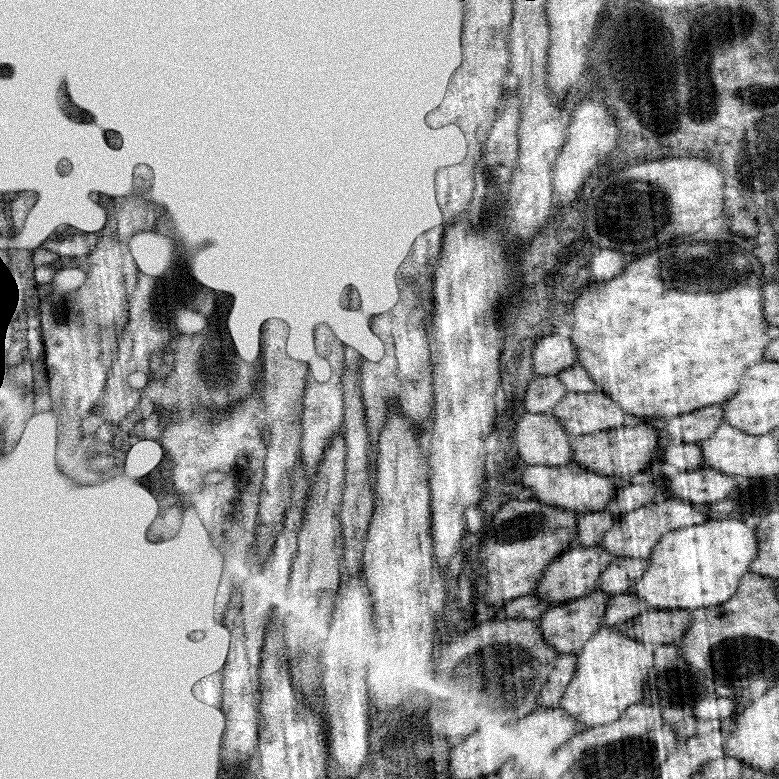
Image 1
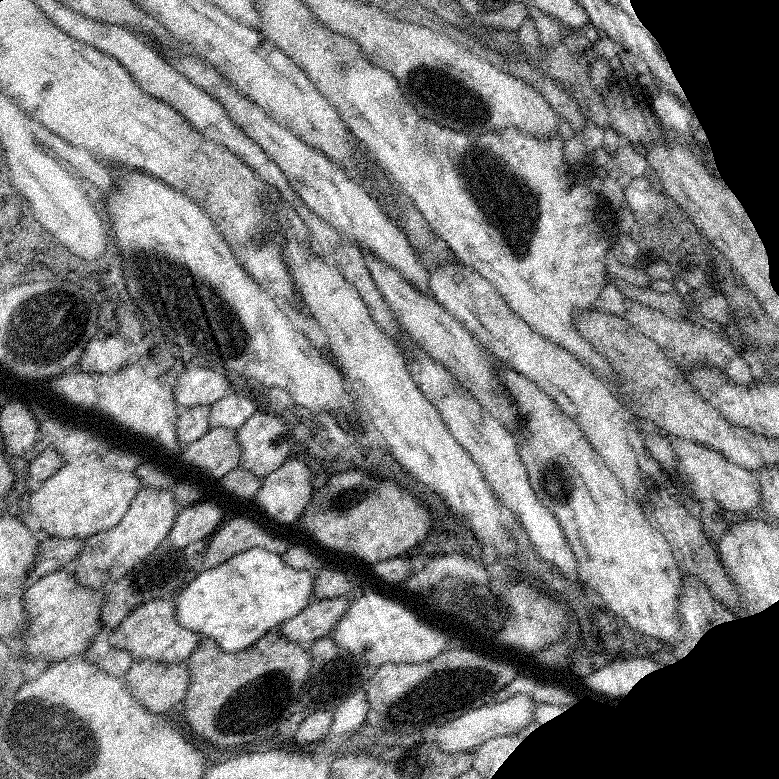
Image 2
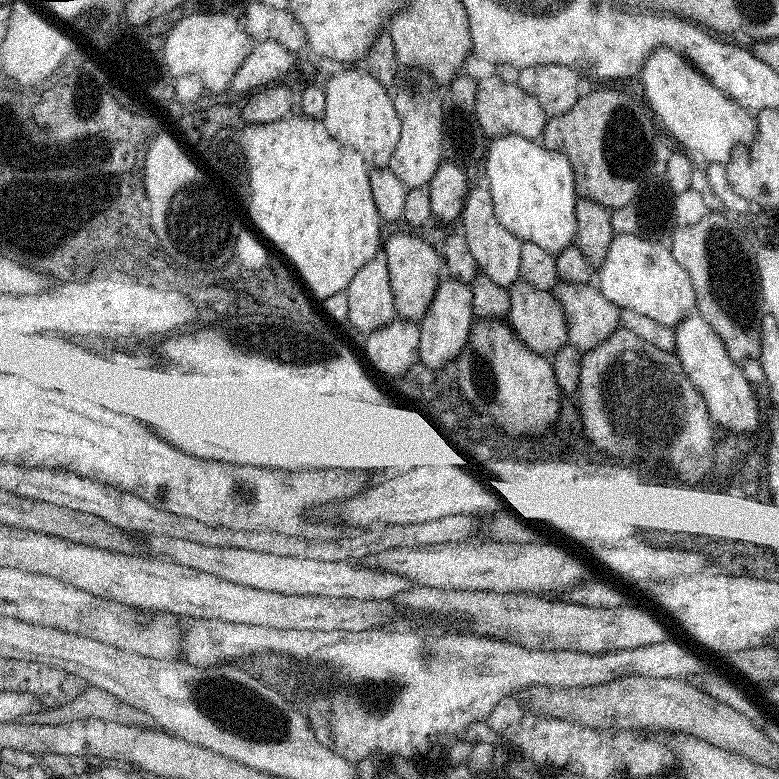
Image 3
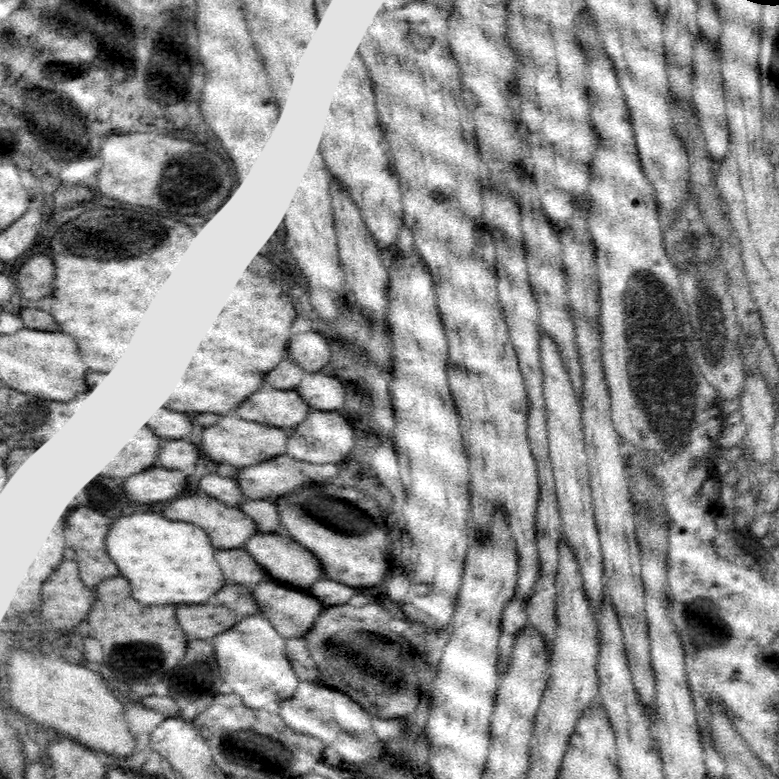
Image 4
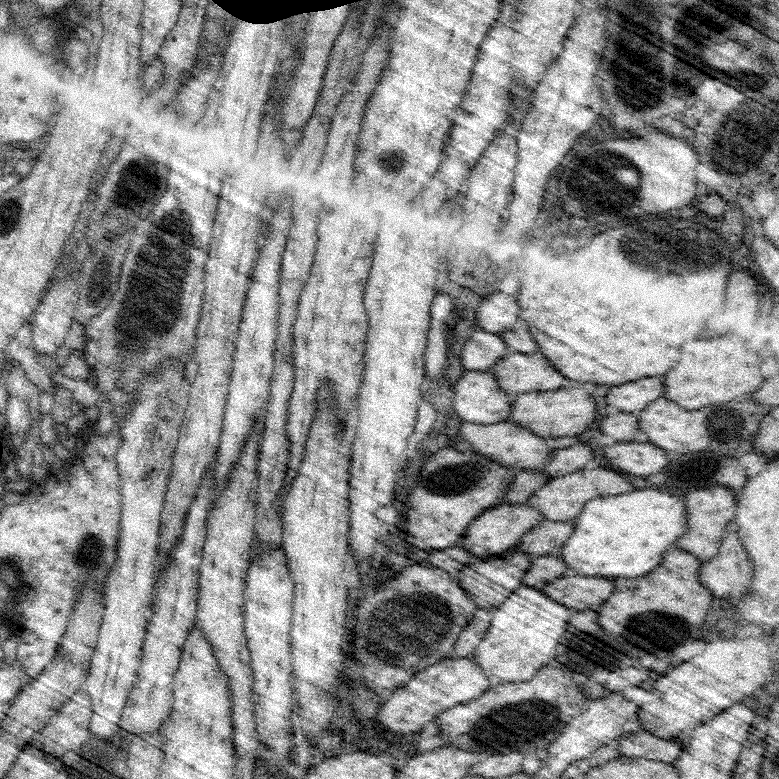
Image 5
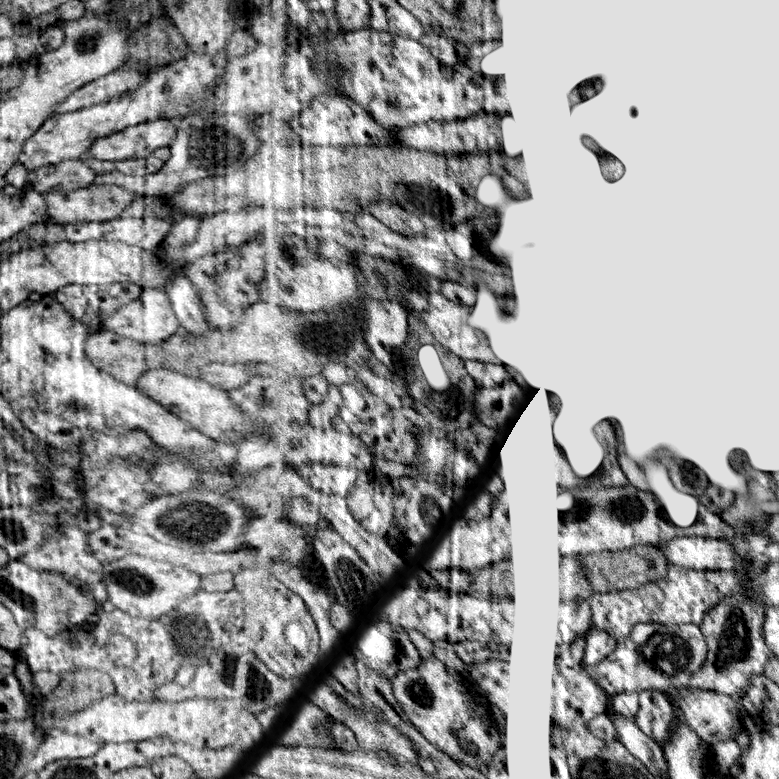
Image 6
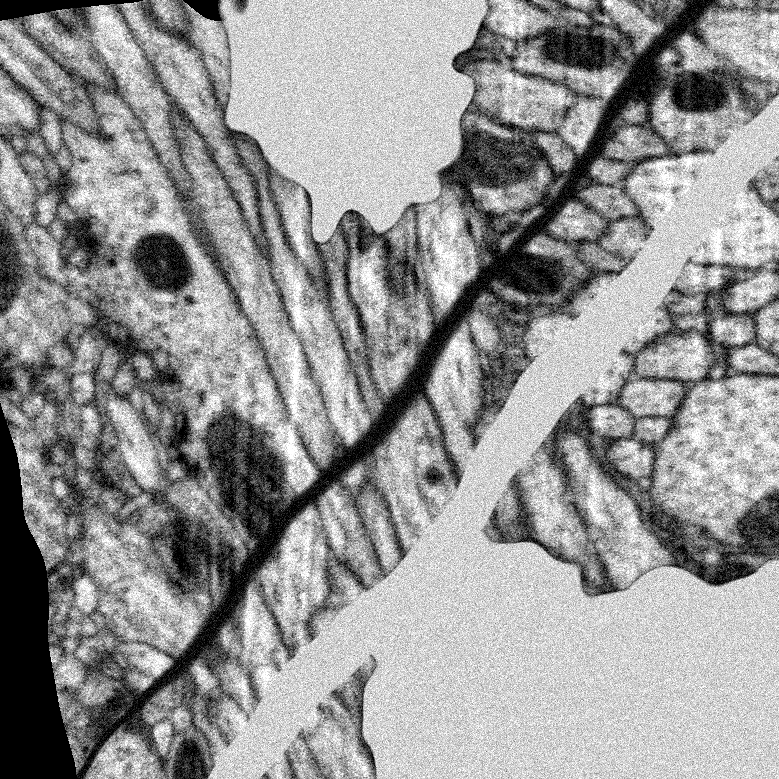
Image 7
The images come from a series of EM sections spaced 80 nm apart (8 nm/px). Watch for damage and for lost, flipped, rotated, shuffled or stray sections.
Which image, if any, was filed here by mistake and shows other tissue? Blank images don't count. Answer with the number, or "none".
6

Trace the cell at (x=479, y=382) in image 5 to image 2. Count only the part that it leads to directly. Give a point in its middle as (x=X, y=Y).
(x=266, y=441)

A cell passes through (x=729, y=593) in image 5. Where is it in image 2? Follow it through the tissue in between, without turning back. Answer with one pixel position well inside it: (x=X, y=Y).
(x=160, y=688)

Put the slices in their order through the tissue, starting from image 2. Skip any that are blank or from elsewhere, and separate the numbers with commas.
2, 3, 1, 5, 4, 7

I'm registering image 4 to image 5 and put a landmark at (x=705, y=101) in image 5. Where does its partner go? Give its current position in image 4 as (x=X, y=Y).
(x=105, y=94)

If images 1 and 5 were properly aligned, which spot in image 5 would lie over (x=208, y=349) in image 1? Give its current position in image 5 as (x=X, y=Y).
(x=147, y=275)

